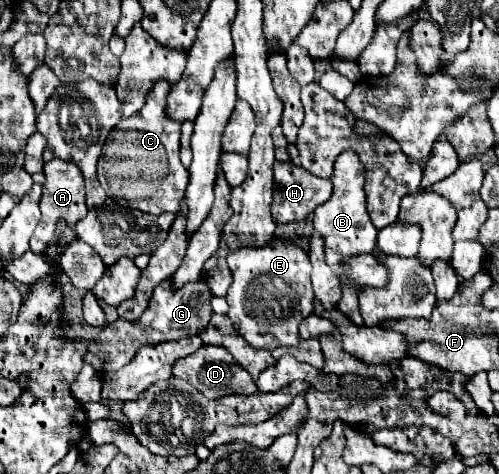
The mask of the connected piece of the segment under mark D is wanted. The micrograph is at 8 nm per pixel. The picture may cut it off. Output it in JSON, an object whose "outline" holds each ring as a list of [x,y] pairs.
{"outline":[[[202,346],[192,356],[176,360],[172,374],[174,374],[174,378],[182,378],[182,380],[190,382],[196,390],[200,390],[210,400],[218,400],[218,398],[230,396],[230,394],[252,394],[258,390],[254,380],[250,378],[250,374],[244,368],[240,368],[236,364],[236,360],[224,348],[218,348],[218,346]]]}

